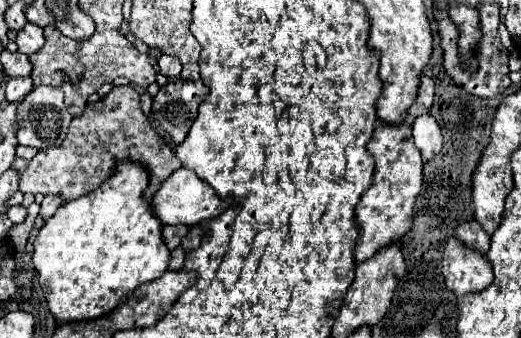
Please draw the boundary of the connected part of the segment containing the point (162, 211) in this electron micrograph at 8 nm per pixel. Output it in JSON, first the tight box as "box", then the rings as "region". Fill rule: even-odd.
{"box":[153,167,233,227],"region":[[[183,167],[181,171],[175,171],[155,193],[153,211],[163,221],[163,225],[189,225],[191,227],[191,225],[199,225],[201,221],[219,217],[221,211],[229,207],[229,203],[233,203],[233,197],[219,199],[209,183],[199,179],[191,169]]]}

